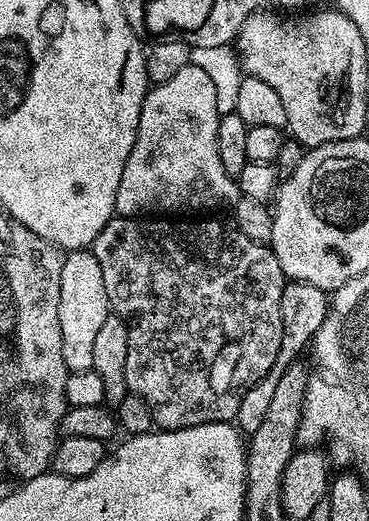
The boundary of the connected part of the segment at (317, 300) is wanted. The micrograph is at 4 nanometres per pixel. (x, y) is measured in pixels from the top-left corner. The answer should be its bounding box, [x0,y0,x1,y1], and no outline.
[236,280,330,434]

